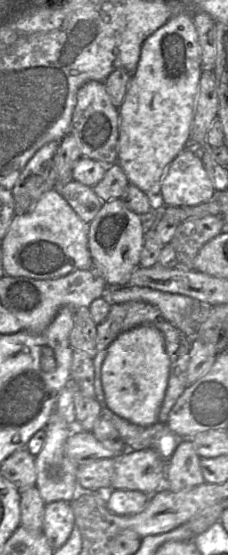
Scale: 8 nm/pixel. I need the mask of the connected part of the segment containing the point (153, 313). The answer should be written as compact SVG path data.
M129 301L124 303L112 303L107 318L97 325L96 350L93 357L94 365L94 391L95 399L103 406L105 404L105 395L102 387L101 369L107 354L109 345L123 332L141 325L151 325L158 329L164 338L166 354L171 359L175 355L181 340L181 332L165 319L161 311L155 306L143 301Z

